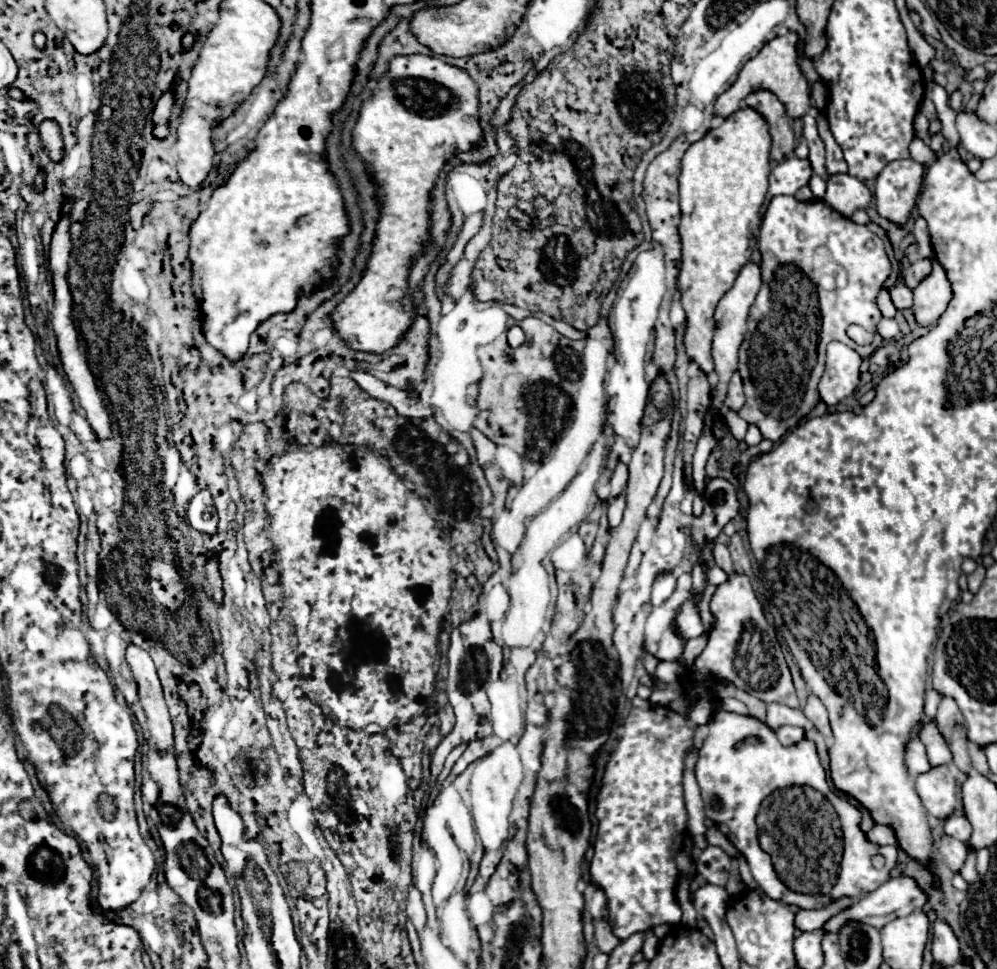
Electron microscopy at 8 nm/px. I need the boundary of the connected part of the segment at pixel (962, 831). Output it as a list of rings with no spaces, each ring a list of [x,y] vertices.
[[[952,814],[948,820],[946,820],[946,826],[944,826],[944,832],[966,842],[970,838],[970,832],[972,832],[972,826],[970,822],[966,820],[966,816],[956,816]]]

